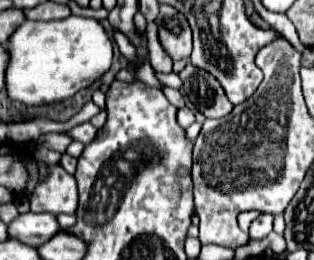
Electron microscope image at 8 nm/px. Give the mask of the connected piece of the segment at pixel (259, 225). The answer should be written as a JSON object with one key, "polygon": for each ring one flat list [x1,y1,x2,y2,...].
{"polygon":[[270,214,258,216,250,224,250,238,264,238,264,236,268,236,272,232,272,220,274,220,274,216,270,216]]}

